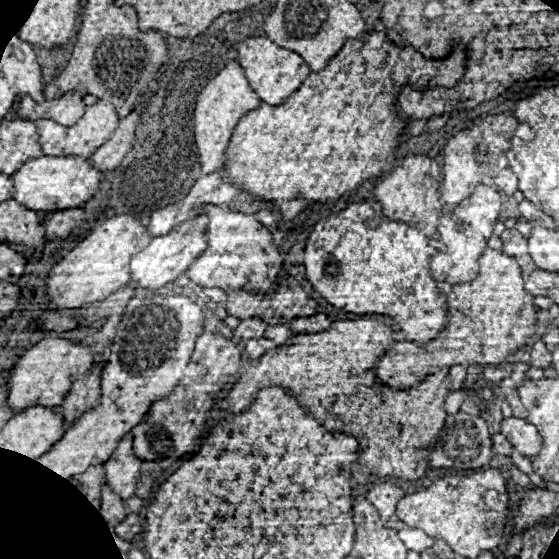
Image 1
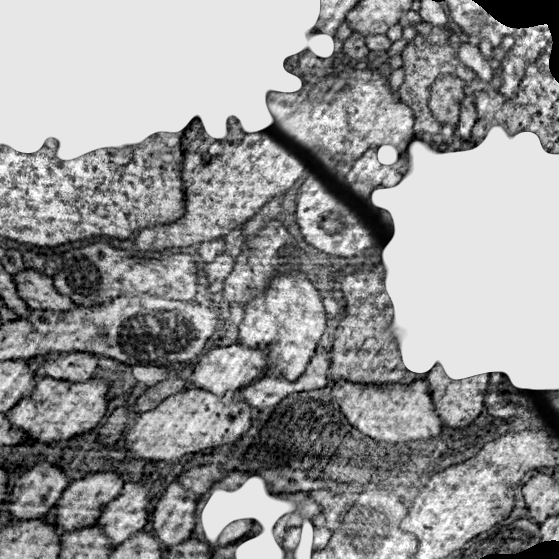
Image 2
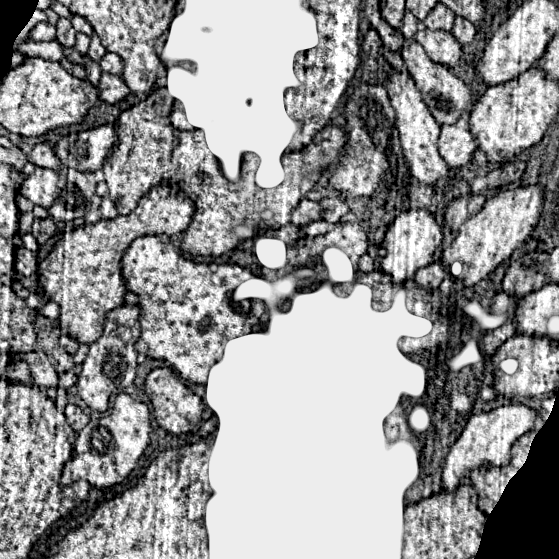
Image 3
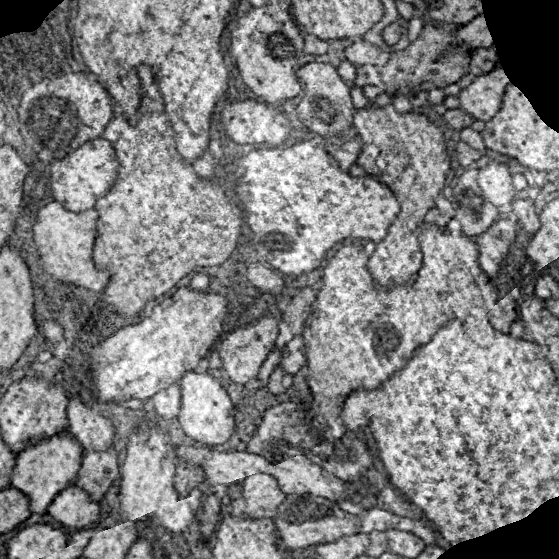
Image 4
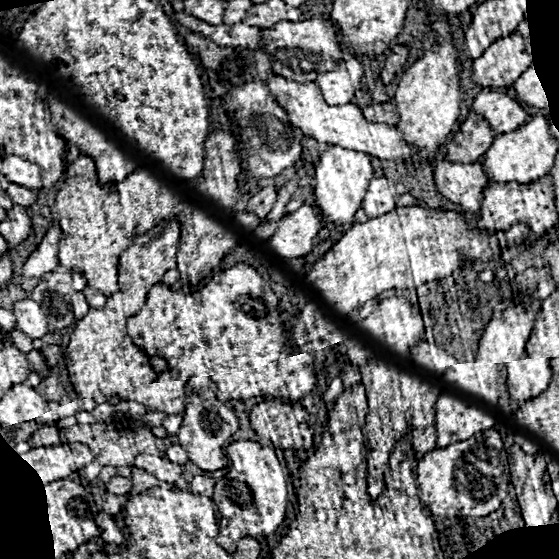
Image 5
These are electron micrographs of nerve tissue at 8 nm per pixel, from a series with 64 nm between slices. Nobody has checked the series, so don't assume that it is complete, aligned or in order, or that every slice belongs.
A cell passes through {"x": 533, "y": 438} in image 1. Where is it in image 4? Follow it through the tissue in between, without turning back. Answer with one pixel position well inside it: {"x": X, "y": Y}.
{"x": 495, "y": 180}

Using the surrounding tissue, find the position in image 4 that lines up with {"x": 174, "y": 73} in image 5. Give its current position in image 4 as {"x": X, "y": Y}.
{"x": 416, "y": 478}

